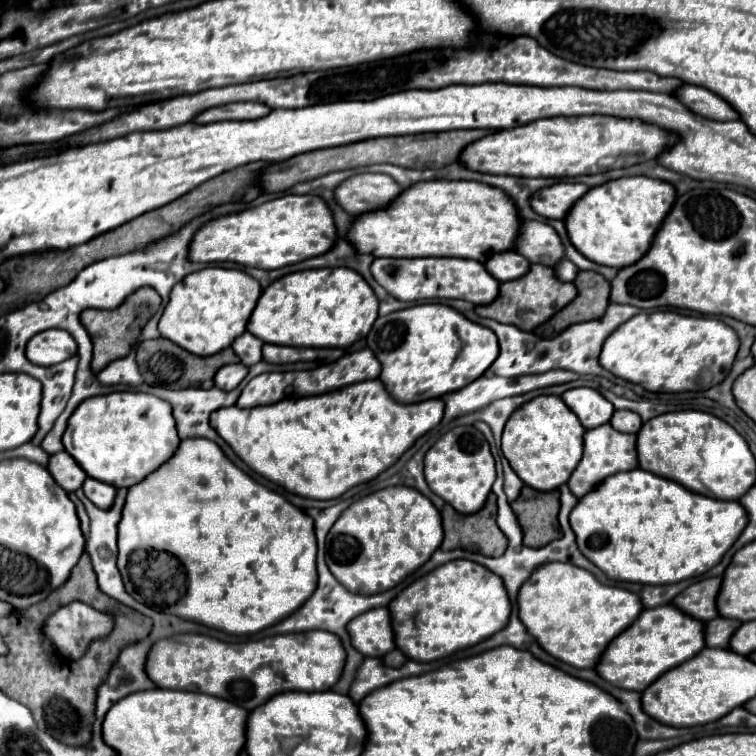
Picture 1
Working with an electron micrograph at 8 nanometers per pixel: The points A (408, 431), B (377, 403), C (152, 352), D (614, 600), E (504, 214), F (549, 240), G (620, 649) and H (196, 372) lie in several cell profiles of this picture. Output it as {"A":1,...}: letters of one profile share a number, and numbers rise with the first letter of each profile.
{"A":1,"B":1,"C":2,"D":3,"E":4,"F":5,"G":6,"H":2}

